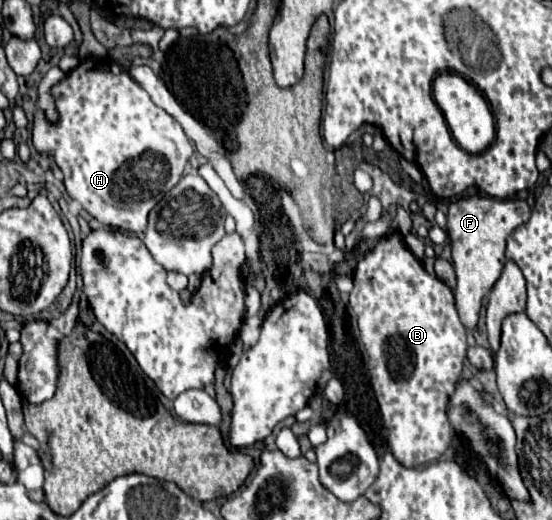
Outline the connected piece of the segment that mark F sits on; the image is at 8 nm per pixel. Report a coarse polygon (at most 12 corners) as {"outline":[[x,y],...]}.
{"outline":[[523,199],[449,205],[455,305],[467,329],[527,223]]}

